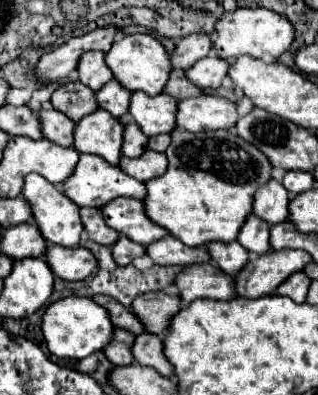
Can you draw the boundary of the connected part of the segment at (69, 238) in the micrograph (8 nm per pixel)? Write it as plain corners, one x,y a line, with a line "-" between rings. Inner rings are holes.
32,173
26,177
22,195
26,197
26,201
30,201
34,221
48,243
62,245
62,247
76,247
80,243
80,235
84,231
84,225
80,219
80,207
74,205
74,201
70,201
66,195
62,195
56,185
46,181
42,175

